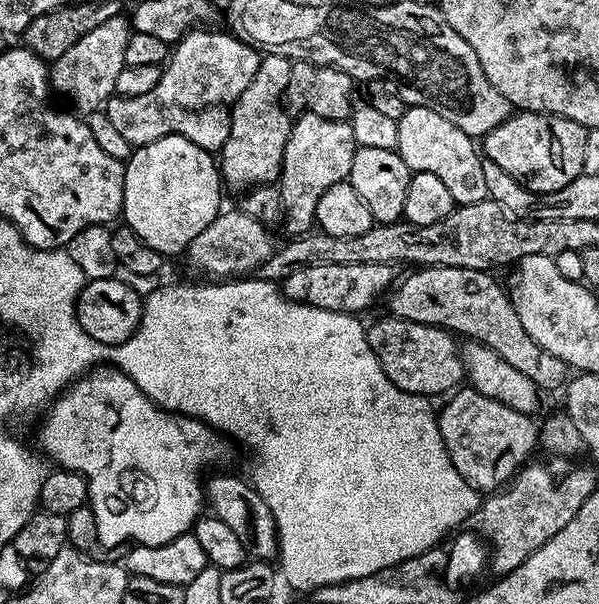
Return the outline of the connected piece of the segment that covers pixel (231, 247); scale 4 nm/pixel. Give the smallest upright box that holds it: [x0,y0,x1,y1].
[186,211,274,279]

